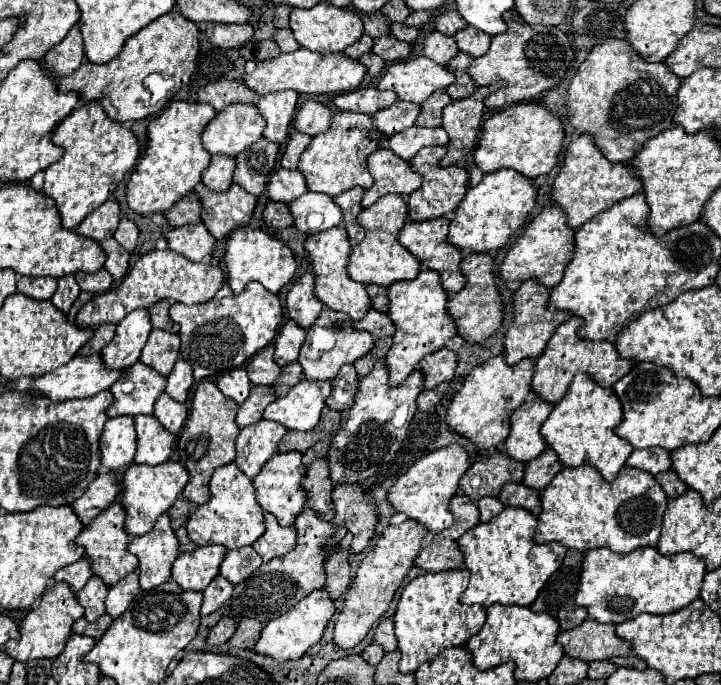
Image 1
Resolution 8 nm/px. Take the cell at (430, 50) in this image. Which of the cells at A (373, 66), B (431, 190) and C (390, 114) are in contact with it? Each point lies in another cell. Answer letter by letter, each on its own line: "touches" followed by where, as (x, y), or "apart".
A: apart
B: apart
C: apart

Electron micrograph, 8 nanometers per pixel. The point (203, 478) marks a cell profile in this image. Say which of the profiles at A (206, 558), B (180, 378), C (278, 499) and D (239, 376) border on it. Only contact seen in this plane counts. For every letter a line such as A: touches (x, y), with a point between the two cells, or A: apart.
A: apart
B: touches (191, 391)
C: apart
D: touches (224, 394)

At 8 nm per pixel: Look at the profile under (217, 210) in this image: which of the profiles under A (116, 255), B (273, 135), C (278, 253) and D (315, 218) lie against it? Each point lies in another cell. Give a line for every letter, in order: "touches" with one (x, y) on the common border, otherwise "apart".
A: apart
B: apart
C: touches (236, 229)
D: apart

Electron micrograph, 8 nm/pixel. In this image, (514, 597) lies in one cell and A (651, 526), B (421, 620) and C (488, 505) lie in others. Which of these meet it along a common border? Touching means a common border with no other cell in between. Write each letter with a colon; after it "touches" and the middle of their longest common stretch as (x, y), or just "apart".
A: touches (561, 543)
B: touches (465, 590)
C: touches (493, 516)

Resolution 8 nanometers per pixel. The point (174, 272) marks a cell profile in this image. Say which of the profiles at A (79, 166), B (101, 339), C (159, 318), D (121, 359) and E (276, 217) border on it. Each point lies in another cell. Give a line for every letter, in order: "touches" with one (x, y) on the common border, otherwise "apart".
A: apart
B: touches (105, 322)
C: touches (159, 300)
D: touches (132, 311)
E: apart

